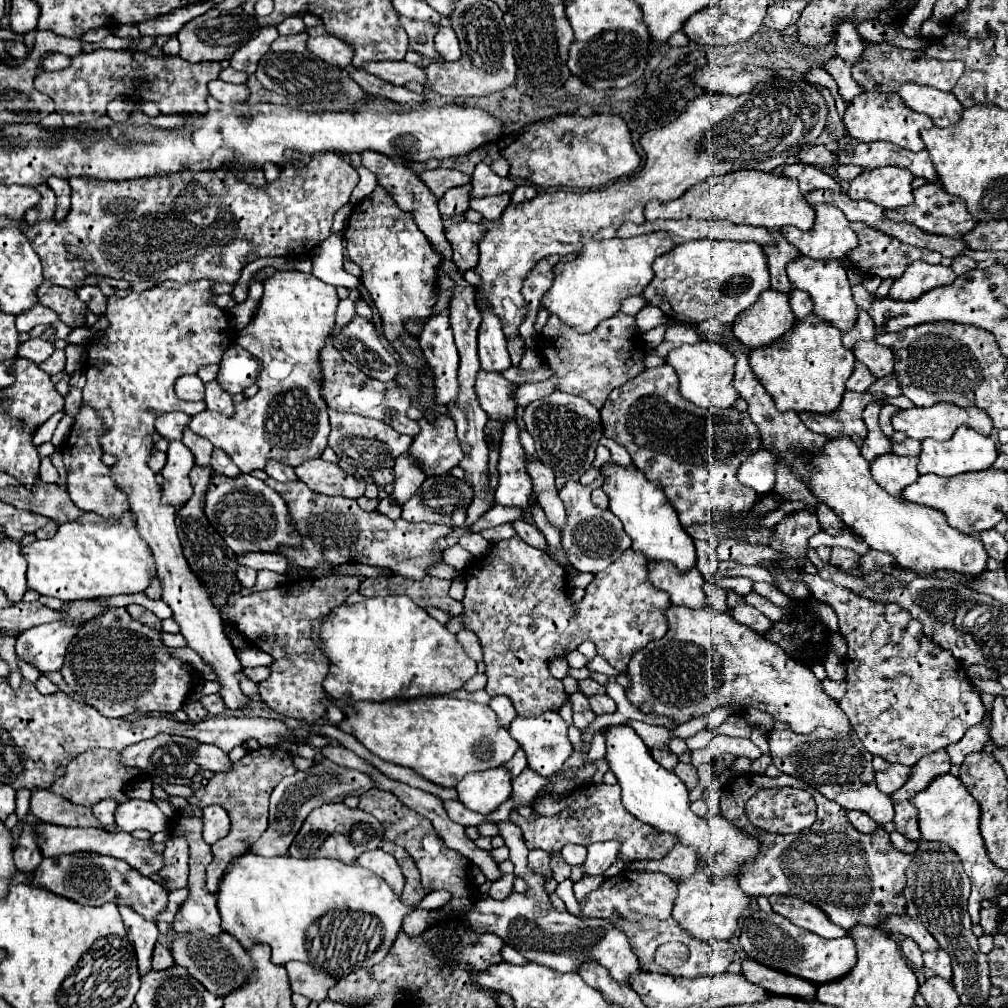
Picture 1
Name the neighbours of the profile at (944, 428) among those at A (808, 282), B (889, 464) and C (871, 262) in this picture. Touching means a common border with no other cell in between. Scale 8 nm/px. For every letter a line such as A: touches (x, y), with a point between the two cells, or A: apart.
A: apart
B: apart
C: apart

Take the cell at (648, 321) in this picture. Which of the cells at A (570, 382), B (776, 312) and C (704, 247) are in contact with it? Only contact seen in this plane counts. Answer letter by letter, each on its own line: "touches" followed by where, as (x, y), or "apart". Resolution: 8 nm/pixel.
A: touches (636, 327)
B: apart
C: touches (660, 310)

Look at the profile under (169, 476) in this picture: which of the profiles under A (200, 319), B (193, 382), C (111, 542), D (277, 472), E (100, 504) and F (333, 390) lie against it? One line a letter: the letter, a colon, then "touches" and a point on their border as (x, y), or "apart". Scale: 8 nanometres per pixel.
A: touches (165, 503)
B: apart
C: apart
D: apart
E: apart
F: apart

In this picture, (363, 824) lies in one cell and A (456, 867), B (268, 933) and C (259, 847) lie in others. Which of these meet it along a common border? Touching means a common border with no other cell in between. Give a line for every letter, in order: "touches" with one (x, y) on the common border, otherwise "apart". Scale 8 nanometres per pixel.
A: touches (376, 819)
B: touches (321, 858)
C: touches (306, 818)

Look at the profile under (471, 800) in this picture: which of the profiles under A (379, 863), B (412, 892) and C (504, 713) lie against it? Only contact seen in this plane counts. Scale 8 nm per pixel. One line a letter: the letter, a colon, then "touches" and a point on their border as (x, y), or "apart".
A: apart
B: apart
C: apart

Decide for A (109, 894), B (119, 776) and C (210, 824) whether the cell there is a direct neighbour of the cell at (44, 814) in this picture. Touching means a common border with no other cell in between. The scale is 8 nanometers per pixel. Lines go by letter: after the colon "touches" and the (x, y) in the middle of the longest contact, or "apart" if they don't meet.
A: apart
B: touches (69, 799)
C: apart

